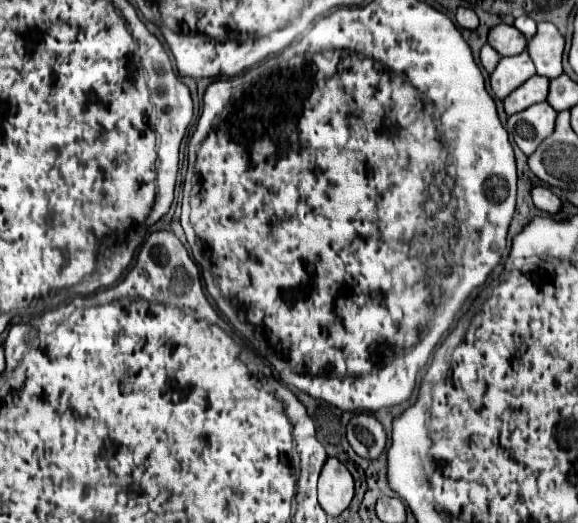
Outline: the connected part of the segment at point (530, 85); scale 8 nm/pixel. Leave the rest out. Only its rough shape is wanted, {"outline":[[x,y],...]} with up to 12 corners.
{"outline":[[533,76],[503,100],[509,116],[549,94],[549,78]]}

